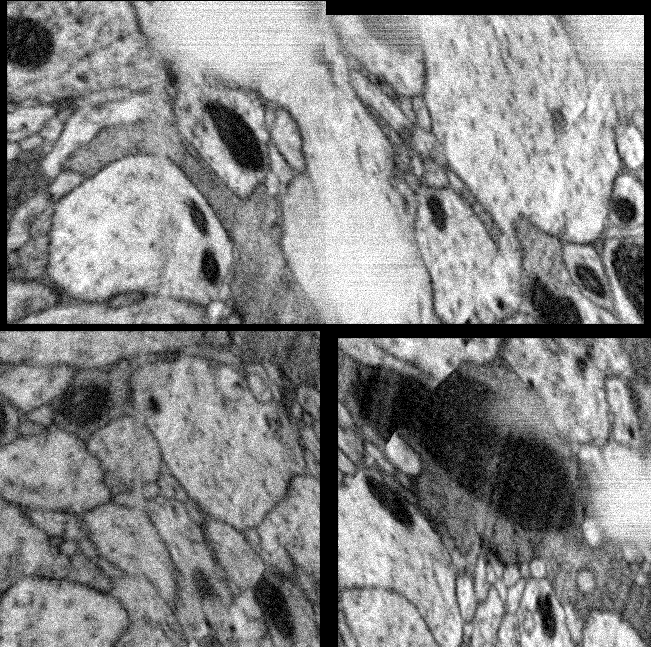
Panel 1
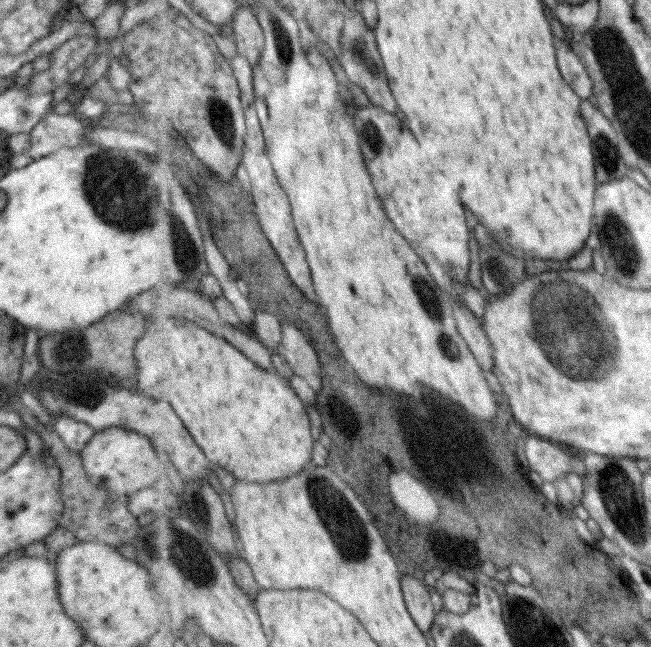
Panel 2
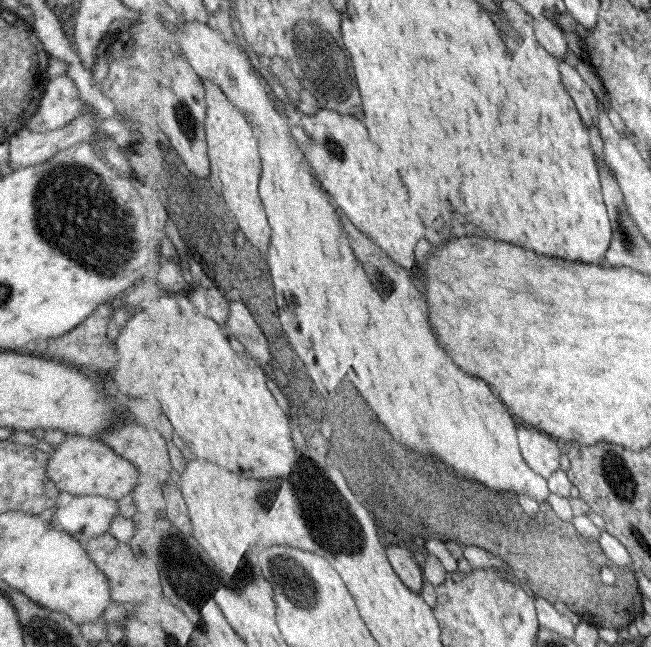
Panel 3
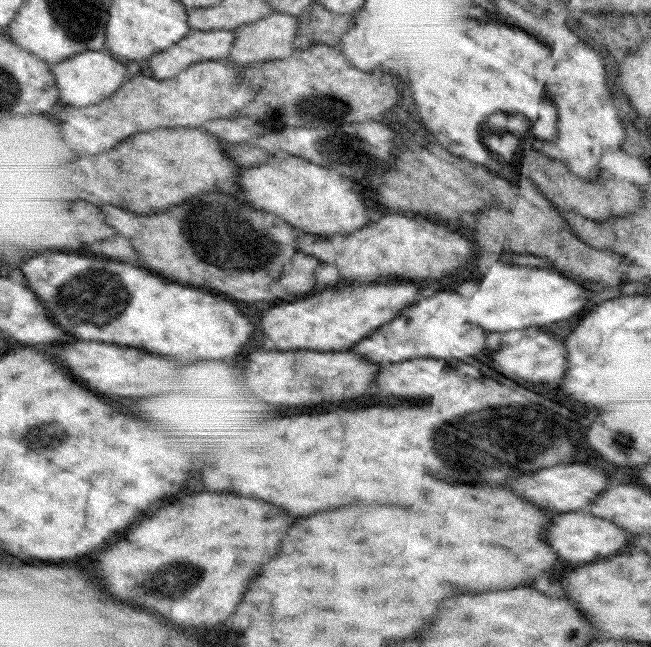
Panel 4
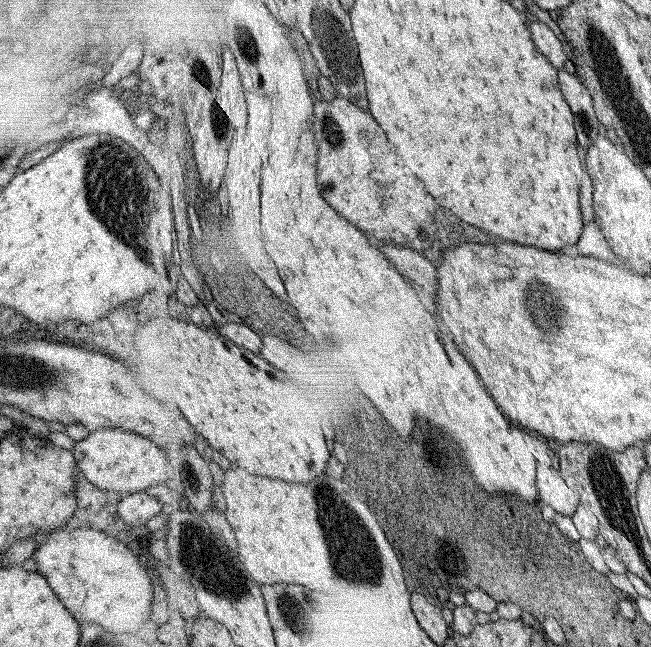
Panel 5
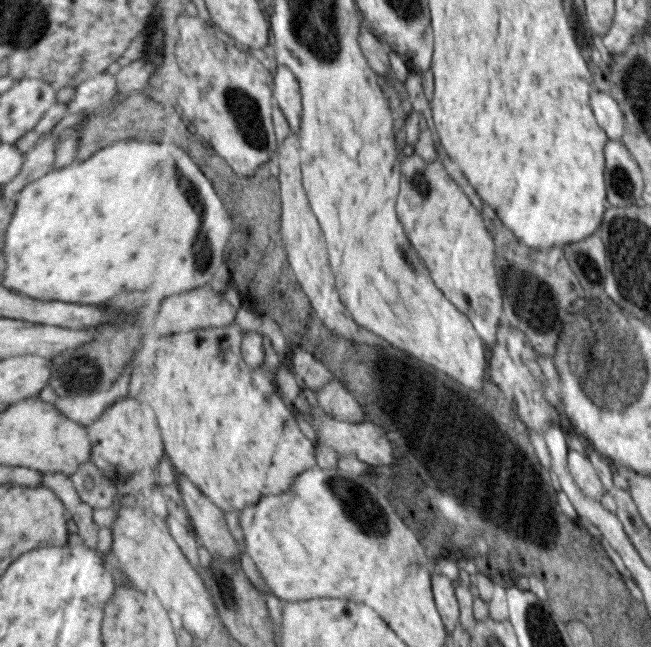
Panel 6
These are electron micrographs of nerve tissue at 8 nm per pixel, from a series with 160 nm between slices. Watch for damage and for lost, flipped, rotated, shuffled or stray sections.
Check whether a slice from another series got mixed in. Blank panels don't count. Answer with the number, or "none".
4

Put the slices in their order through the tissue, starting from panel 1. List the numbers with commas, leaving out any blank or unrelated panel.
1, 6, 2, 5, 3

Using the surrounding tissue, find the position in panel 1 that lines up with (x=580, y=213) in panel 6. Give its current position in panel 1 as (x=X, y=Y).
(x=581, y=226)

